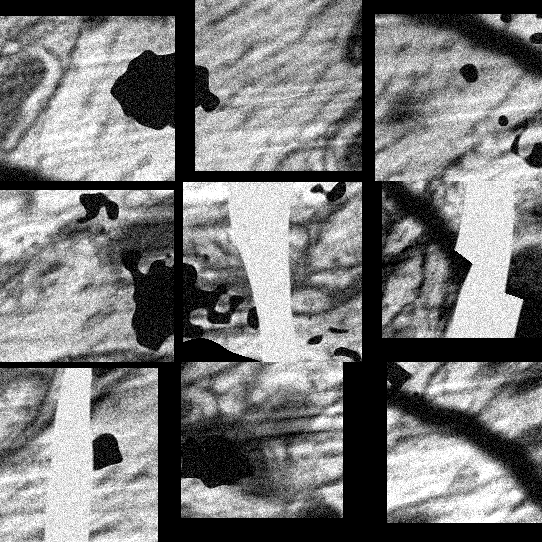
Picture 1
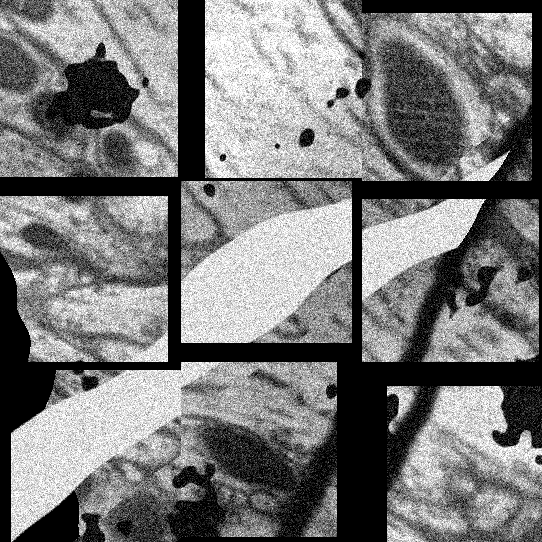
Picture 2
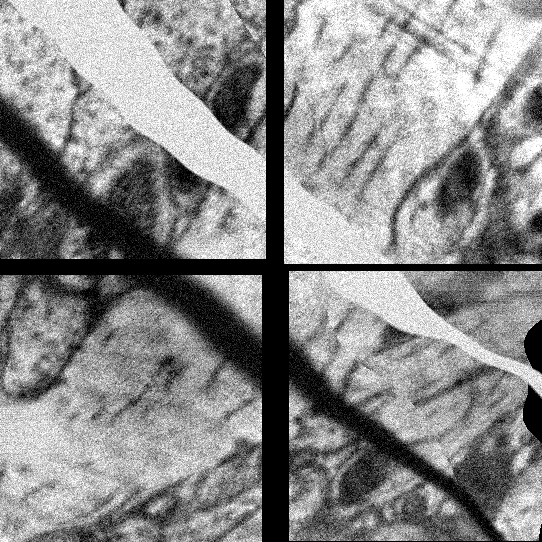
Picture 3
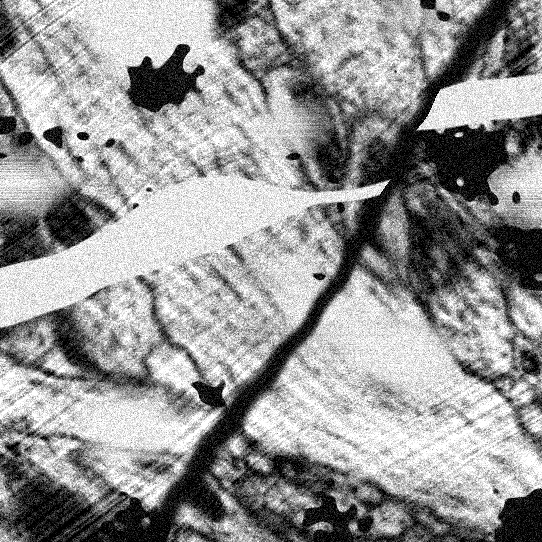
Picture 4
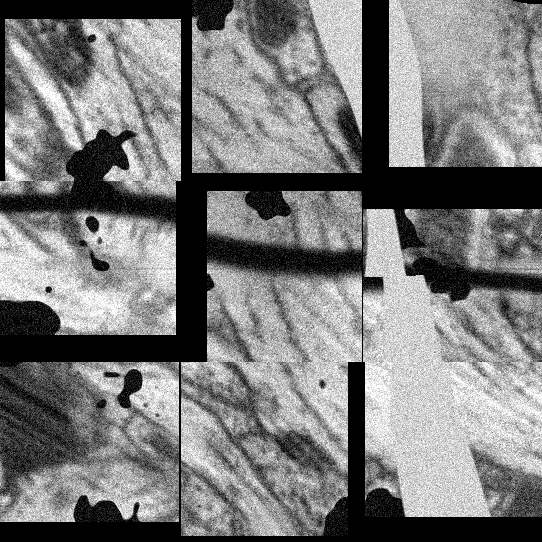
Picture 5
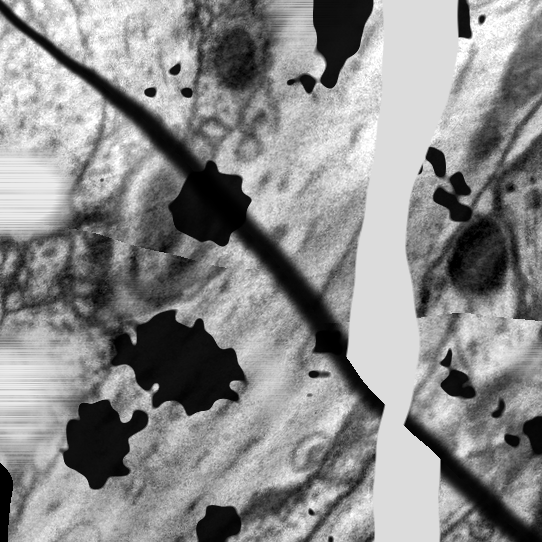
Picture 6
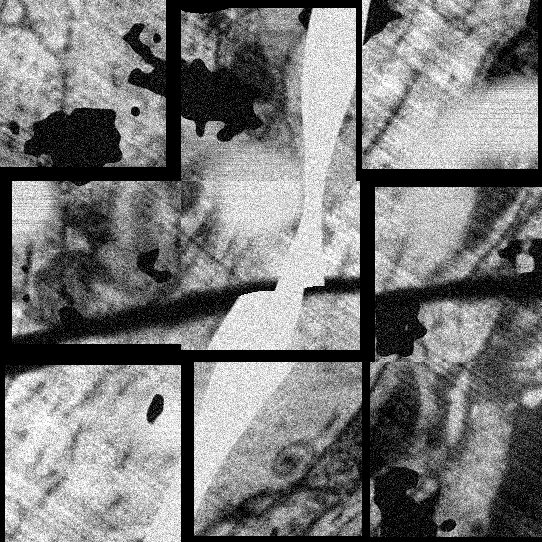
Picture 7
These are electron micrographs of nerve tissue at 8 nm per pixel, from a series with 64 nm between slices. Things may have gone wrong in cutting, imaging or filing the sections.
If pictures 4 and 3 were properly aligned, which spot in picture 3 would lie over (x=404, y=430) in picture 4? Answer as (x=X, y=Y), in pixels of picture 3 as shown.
(x=123, y=446)

